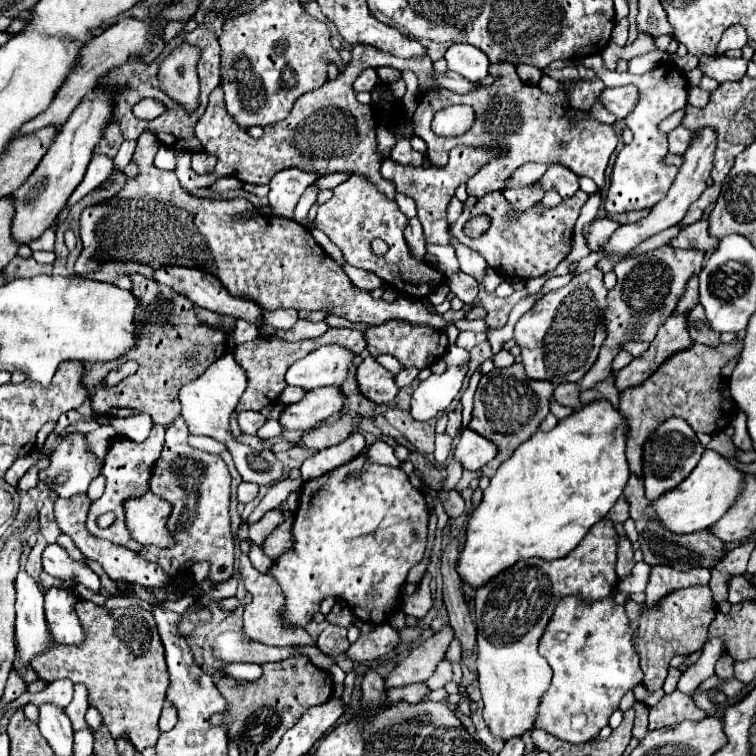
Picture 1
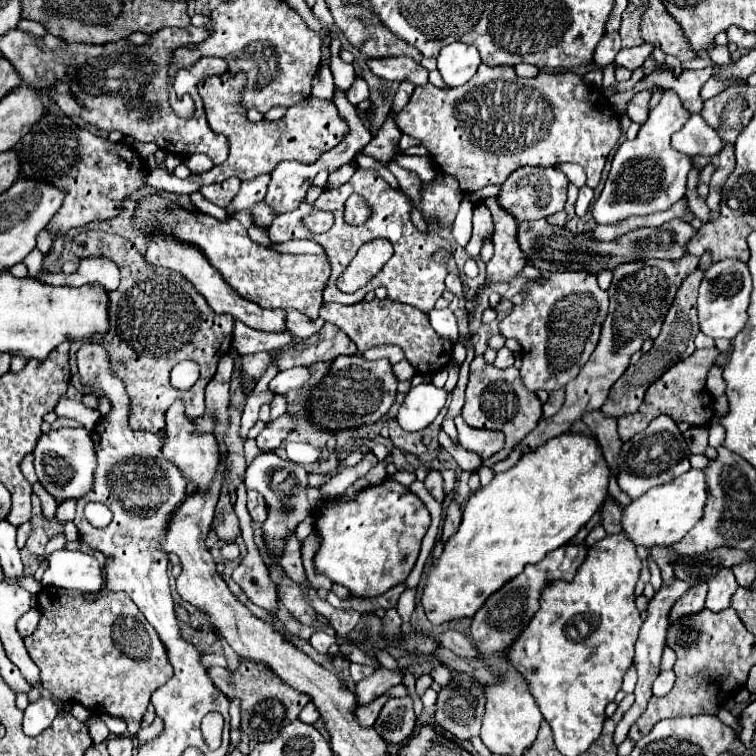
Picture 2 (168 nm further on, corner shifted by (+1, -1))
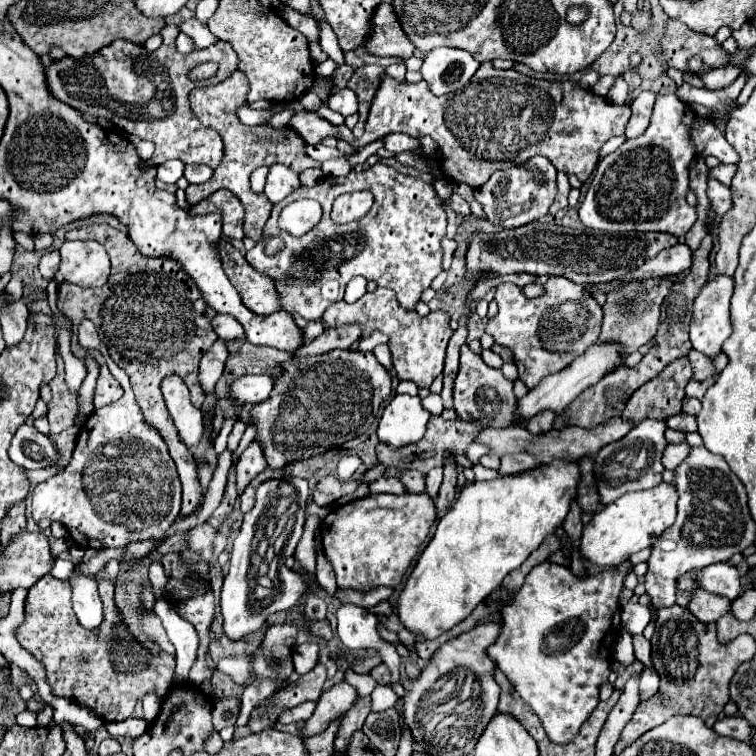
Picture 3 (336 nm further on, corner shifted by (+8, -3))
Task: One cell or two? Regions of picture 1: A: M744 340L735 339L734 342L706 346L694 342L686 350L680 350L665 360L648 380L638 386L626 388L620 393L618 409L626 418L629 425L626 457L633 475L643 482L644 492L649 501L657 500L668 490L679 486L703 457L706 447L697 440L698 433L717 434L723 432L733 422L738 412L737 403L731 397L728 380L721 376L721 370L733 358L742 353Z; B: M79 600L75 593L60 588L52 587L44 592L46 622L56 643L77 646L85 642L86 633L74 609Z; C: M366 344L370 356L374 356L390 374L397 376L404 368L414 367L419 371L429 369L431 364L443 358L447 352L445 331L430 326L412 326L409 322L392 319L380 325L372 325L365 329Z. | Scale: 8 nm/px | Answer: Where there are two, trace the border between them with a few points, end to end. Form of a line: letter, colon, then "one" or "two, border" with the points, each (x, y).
A: two, border (695, 432), (681, 417), (669, 417), (663, 421), (644, 442), (642, 480)
B: one
C: two, border (376, 359), (382, 354), (390, 354), (404, 367)

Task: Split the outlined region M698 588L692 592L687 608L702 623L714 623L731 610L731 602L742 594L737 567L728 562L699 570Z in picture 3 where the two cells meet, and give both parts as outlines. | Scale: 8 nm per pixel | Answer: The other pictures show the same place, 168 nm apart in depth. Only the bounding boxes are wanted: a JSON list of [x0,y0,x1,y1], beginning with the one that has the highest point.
[[696,562,742,602],[687,588,731,623]]

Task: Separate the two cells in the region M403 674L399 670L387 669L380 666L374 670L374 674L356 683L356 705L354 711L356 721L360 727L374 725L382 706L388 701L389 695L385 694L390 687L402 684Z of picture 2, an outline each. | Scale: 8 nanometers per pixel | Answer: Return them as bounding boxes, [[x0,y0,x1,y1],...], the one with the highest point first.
[[356,666,403,705],[354,694,389,727]]

